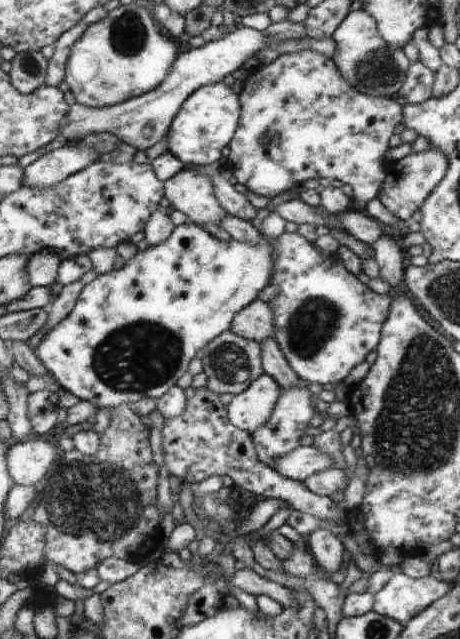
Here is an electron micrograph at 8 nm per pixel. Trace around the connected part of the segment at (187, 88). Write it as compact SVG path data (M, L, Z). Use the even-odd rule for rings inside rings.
M247 22L247 26L242 29L234 28L231 32L226 32L225 37L220 40L206 42L203 47L191 48L184 53L179 53L166 79L155 90L149 91L147 94L103 108L86 107L78 103L72 104L57 133L64 135L68 143L72 142L72 139L80 141L90 134L112 134L116 139L120 138L124 144L145 152L146 149L164 139L174 116L192 92L199 87L222 82L227 75L243 67L249 57L264 52L264 47L269 48L267 53L270 56L311 49L331 58L335 52L335 41L332 38L311 39L306 37L299 41L286 40L275 44L274 49L270 49L268 40L269 38L264 35L263 31L251 28L251 24Z

